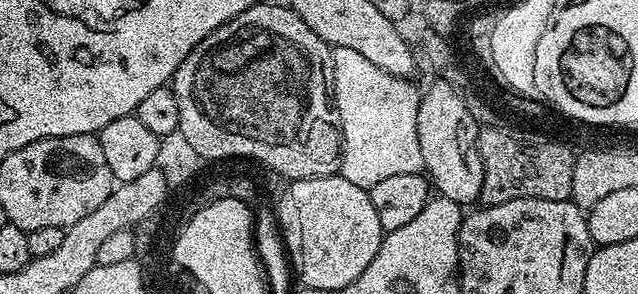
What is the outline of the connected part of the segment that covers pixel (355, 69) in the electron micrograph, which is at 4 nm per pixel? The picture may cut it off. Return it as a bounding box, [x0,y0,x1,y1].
[330,47,424,188]

